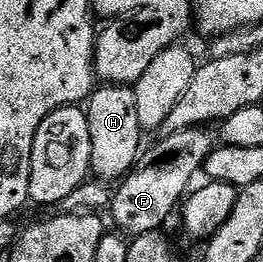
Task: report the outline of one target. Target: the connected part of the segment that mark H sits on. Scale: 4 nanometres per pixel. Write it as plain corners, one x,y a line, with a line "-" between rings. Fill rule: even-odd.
103,84
92,93
85,106
91,141
91,174
99,180
122,180
136,169
141,158
139,145
145,131
137,120
137,100
130,86

